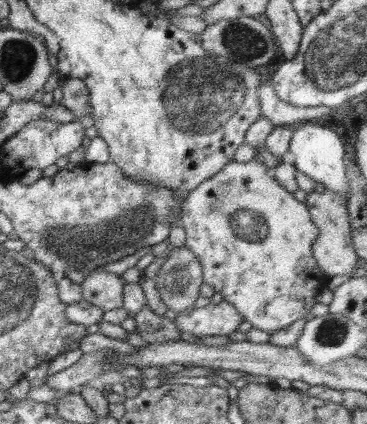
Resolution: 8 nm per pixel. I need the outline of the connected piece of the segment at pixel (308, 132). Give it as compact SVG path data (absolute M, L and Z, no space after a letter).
M303 122L296 125L293 132L289 151L294 155L294 166L305 175L311 176L315 183L323 184L327 191L343 195L345 201L349 201L351 190L347 184L346 167L350 161L345 159L345 144L333 128L332 123L327 122Z

